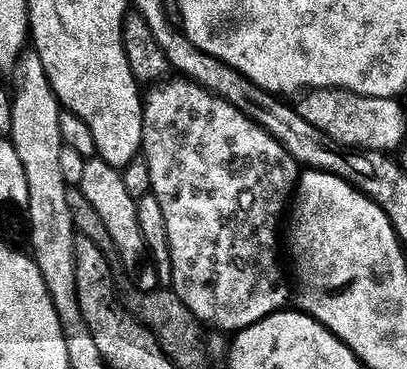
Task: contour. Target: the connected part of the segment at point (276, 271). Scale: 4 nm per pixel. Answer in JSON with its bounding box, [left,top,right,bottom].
[142,78,300,334]

